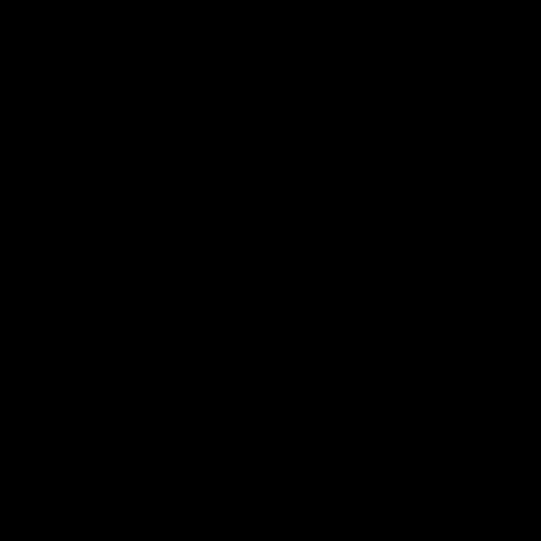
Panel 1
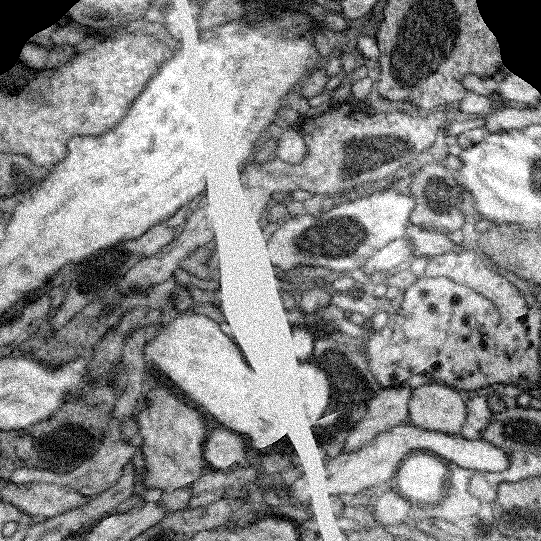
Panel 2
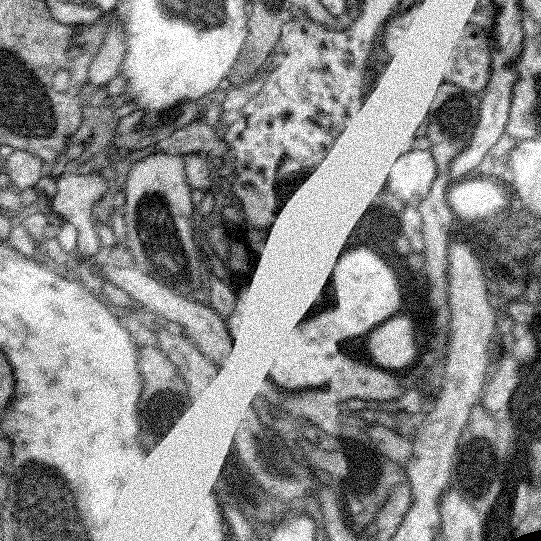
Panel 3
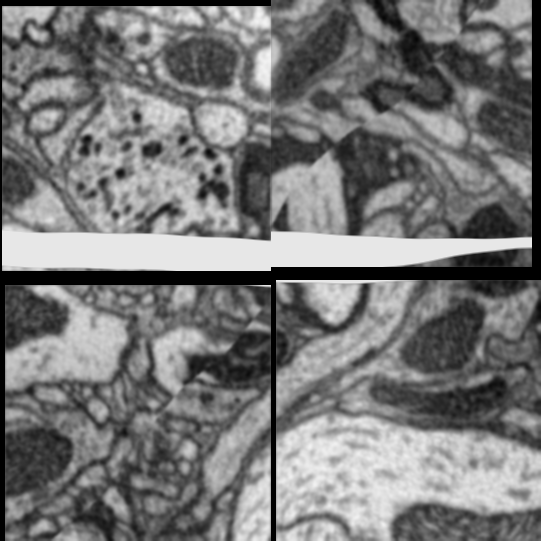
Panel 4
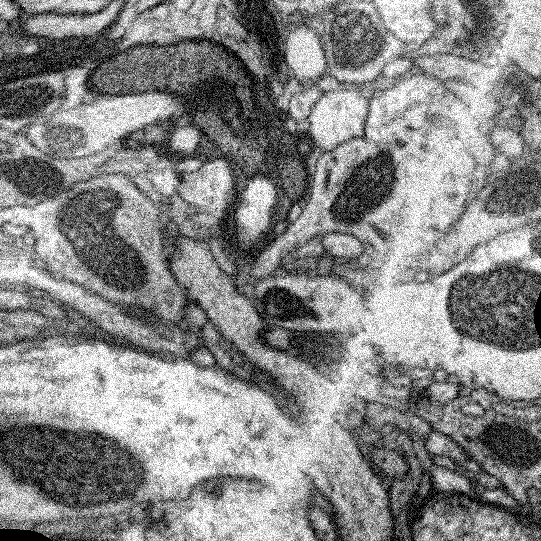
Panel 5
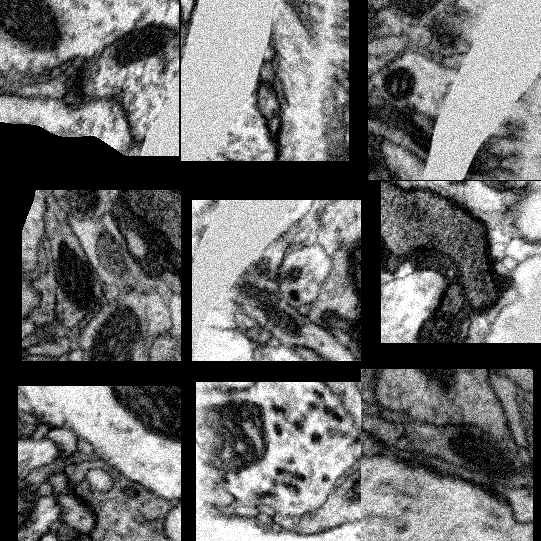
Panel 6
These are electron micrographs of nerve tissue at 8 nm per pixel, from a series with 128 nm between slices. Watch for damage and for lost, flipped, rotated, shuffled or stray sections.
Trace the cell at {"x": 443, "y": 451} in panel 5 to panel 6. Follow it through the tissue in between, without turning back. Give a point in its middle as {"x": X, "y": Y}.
{"x": 76, "y": 516}

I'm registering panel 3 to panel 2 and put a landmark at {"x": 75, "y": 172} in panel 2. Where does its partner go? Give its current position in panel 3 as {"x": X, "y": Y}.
{"x": 35, "y": 413}

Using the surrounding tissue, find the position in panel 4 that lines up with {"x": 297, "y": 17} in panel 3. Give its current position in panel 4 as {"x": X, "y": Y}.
{"x": 70, "y": 161}

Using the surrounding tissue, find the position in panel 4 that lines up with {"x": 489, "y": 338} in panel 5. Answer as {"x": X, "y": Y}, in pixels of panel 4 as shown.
{"x": 35, "y": 347}

